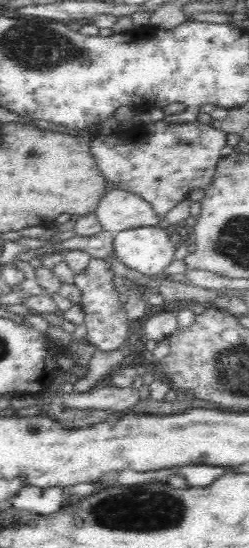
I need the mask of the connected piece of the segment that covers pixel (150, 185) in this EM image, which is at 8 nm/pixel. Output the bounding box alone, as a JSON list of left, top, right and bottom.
[89,118,227,229]

